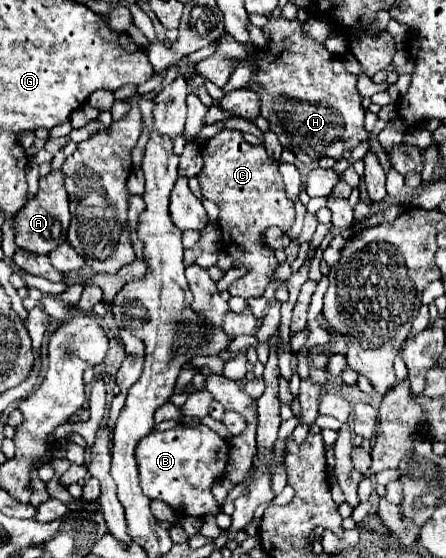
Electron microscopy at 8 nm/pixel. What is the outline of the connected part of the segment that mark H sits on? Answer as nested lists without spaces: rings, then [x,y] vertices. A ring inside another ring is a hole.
[[[269,19],[269,23],[261,29],[269,43],[249,55],[249,61],[255,65],[255,73],[247,89],[259,95],[261,115],[269,121],[269,131],[279,137],[279,143],[289,149],[299,161],[313,163],[321,157],[341,159],[345,149],[353,149],[357,143],[367,139],[367,131],[363,129],[365,111],[361,107],[361,95],[355,87],[357,77],[345,71],[343,59],[335,53],[329,53],[323,43],[317,43],[309,33],[305,33],[299,19]]]

